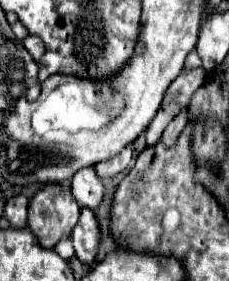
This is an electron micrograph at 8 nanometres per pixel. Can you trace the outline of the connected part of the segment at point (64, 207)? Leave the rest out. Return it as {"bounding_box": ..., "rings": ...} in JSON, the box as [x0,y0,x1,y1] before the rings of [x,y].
{"bounding_box":[27,184,81,248],"rings":[[[45,184],[29,202],[27,226],[33,234],[37,234],[37,240],[43,248],[53,248],[61,238],[67,238],[73,232],[73,228],[79,222],[79,212],[81,208],[75,202],[69,184]]]}

